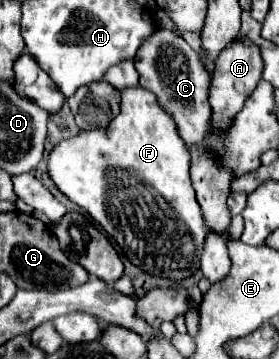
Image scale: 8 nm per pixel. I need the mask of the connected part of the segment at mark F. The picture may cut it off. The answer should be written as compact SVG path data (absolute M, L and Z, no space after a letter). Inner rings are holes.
M141 86L137 88L129 88L129 90L121 91L121 114L111 120L111 124L103 130L81 130L75 138L69 138L69 140L61 140L49 154L49 176L51 180L55 182L55 186L65 192L65 196L69 196L75 204L79 204L81 208L85 208L103 228L107 234L111 234L111 238L121 246L121 250L125 252L125 256L129 258L131 264L135 264L137 268L141 268L143 272L151 274L151 276L161 276L161 278L167 278L171 282L181 282L185 278L191 278L199 268L201 268L201 250L205 246L205 236L207 236L207 228L203 224L203 216L201 216L201 208L195 200L195 192L193 192L193 186L191 186L191 178L189 178L189 150L185 146L185 142L181 140L181 136L177 134L177 128L175 128L175 122L171 116L167 116L167 112L157 104L155 96L147 90L143 90ZM117 170L125 170L129 174L127 178L127 190L125 186L121 186L121 182L115 180L113 172Z

